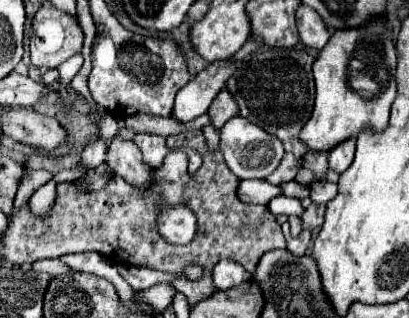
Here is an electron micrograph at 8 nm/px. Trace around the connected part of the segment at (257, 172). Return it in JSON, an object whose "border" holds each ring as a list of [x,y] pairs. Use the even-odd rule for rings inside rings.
{"border":[[[235,116],[233,120],[225,122],[225,126],[219,130],[219,136],[221,136],[221,154],[225,156],[225,162],[231,168],[231,172],[239,178],[267,178],[283,158],[281,140],[277,136],[267,134],[259,126],[245,122],[245,118],[241,116]]]}

